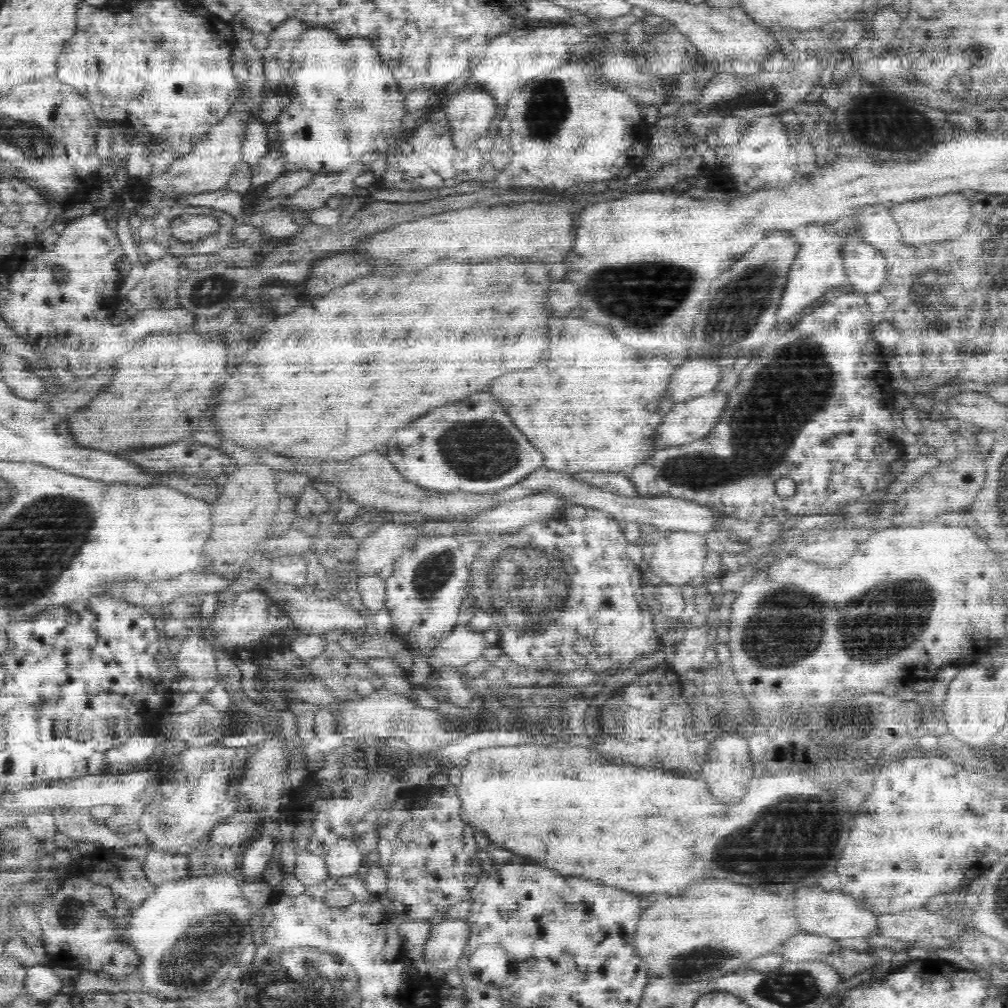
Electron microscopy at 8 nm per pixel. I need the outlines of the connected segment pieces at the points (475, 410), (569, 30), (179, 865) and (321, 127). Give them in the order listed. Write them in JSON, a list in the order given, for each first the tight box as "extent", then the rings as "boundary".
[{"extent":[386,388,543,493],"boundary":[[[486,388],[486,392],[474,392],[464,400],[454,400],[454,404],[431,408],[428,413],[400,428],[390,438],[387,446],[386,458],[393,463],[402,477],[423,488],[444,493],[498,492],[518,484],[531,472],[543,467],[542,452],[538,452],[538,448],[534,448],[534,444],[530,444],[530,440],[522,436],[522,428],[514,424],[514,418],[506,412],[506,406],[494,394],[490,394],[490,388]]]},{"extent":[467,13,637,107],"boundary":[[[630,13],[612,19],[597,17],[591,20],[588,26],[586,24],[574,26],[574,24],[561,21],[557,26],[540,26],[534,30],[512,26],[508,28],[508,32],[502,32],[487,42],[488,50],[484,60],[478,66],[472,67],[467,74],[467,81],[470,82],[470,78],[472,78],[472,83],[478,82],[486,86],[496,97],[498,106],[501,107],[507,104],[508,99],[515,92],[519,91],[518,88],[526,86],[528,80],[539,78],[550,68],[556,68],[565,63],[570,58],[570,52],[574,46],[578,46],[590,38],[597,38],[598,42],[606,40],[607,35],[612,32],[624,33],[637,21]]]},{"extent":[142,847,190,886],"boundary":[[[151,847],[142,863],[149,881],[157,886],[190,876],[190,858],[186,854],[172,854]]]},{"extent":[276,27,410,173],"boundary":[[[324,27],[305,29],[300,35],[298,42],[294,45],[292,62],[288,64],[287,69],[290,70],[290,76],[294,76],[294,92],[292,92],[292,89],[287,91],[289,97],[290,94],[292,94],[292,100],[290,100],[290,104],[282,110],[282,114],[277,116],[278,122],[276,122],[280,139],[278,152],[281,153],[281,158],[288,168],[296,171],[310,169],[318,173],[338,172],[347,169],[351,164],[359,163],[362,156],[366,156],[366,158],[368,158],[368,156],[373,157],[376,152],[380,153],[380,150],[382,150],[382,153],[389,152],[390,150],[386,150],[386,148],[388,148],[390,142],[396,142],[397,144],[400,140],[400,136],[396,136],[396,140],[392,140],[392,138],[394,138],[394,132],[401,130],[400,126],[402,126],[402,120],[404,120],[406,113],[410,112],[406,104],[407,93],[405,90],[402,92],[402,88],[398,86],[398,80],[394,78],[394,72],[390,72],[390,68],[386,68],[386,64],[382,64],[382,62],[384,62],[384,60],[382,60],[382,56],[378,54],[378,48],[374,48],[374,44],[370,44],[370,40],[358,40],[358,36],[340,36],[338,33],[327,30]]]}]

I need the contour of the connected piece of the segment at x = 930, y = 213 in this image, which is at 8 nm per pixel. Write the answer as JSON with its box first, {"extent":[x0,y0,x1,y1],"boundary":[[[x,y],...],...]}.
{"extent":[890,193,973,245],"boundary":[[[964,193],[947,194],[920,200],[900,203],[890,209],[891,215],[898,221],[904,243],[912,245],[929,244],[934,240],[950,239],[963,233],[973,214],[973,201]]]}

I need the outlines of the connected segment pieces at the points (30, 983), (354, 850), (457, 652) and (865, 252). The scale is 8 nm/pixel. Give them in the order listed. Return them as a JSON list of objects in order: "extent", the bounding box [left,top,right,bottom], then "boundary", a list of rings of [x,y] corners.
[{"extent":[23,965,64,1002],"boundary":[[[30,965],[28,978],[24,983],[23,997],[29,995],[35,1002],[47,1002],[53,995],[58,994],[62,986],[64,980],[58,974],[56,966]]]},{"extent":[326,838,363,880],"boundary":[[[342,838],[328,848],[326,857],[329,874],[335,876],[336,880],[356,873],[363,855],[358,847],[358,840]]]},{"extent":[436,624,496,665],"boundary":[[[469,624],[454,627],[448,639],[436,650],[437,664],[466,665],[478,659],[484,659],[484,652],[496,643],[484,636],[482,630],[472,628]]]},{"extent":[844,239,888,294],"boundary":[[[854,239],[844,246],[844,261],[849,288],[867,294],[882,290],[888,262],[875,246]]]}]

